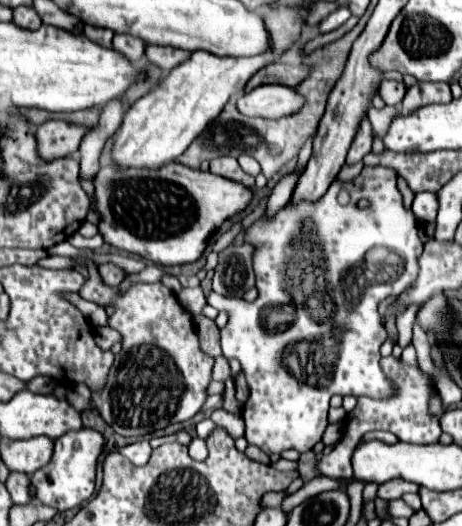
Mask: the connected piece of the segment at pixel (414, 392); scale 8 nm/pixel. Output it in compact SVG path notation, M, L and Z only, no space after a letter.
M384 357L380 361L384 373L400 387L398 395L394 399L386 399L386 401L378 401L378 399L370 399L370 397L358 397L358 405L354 407L354 411L350 411L346 415L344 421L344 433L340 437L340 441L336 443L336 447L330 451L328 455L322 457L318 469L326 475L326 477L334 477L334 479L350 479L352 477L352 463L350 457L354 453L354 445L358 445L360 437L366 431L376 431L376 429L384 429L394 433L396 437L400 437L400 441L414 441L414 443L436 443L442 435L440 429L440 415L432 415L430 413L430 399L438 395L436 391L436 383L434 377L428 375L426 371L422 371L418 365L406 365L402 359L394 359Z

